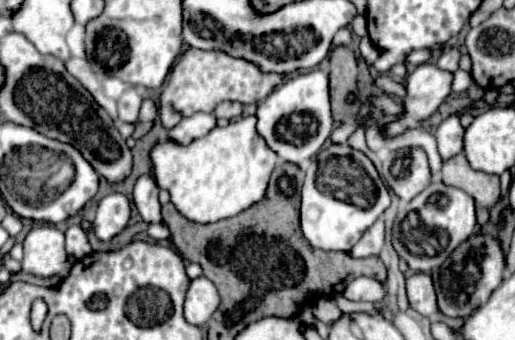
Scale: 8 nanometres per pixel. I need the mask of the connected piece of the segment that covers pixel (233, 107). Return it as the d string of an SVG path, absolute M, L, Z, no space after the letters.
M221 102L221 104L215 108L215 116L217 116L217 118L235 120L235 118L241 116L241 110L243 110L243 104L241 104L241 102Z

